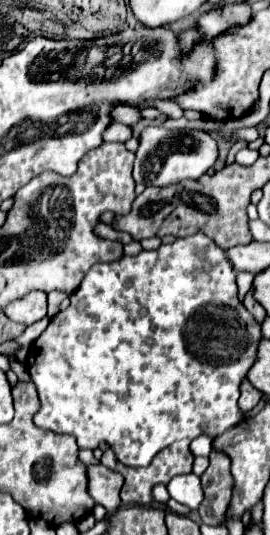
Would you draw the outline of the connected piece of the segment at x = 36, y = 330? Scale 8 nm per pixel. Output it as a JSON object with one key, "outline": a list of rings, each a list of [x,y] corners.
{"outline":[[[46,316],[46,318],[44,318],[44,320],[40,320],[38,324],[28,326],[28,328],[26,328],[26,332],[24,332],[20,338],[16,338],[16,342],[18,342],[18,344],[22,344],[22,346],[30,346],[30,344],[32,344],[32,342],[34,342],[34,340],[36,340],[44,330],[46,330],[48,320],[50,320],[50,318]]]}

